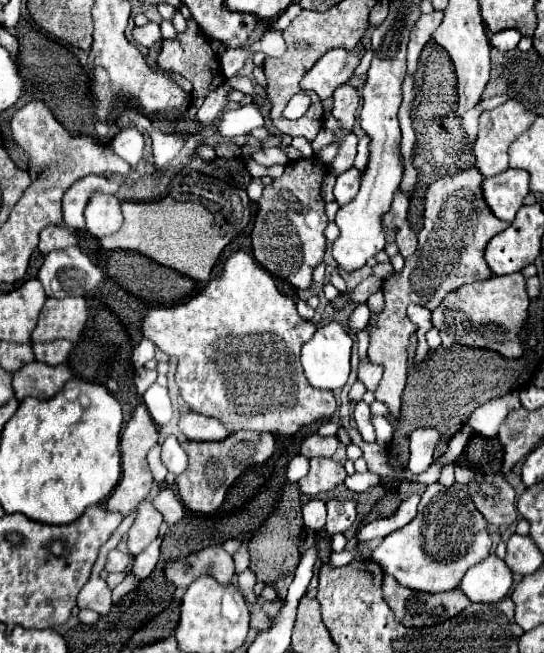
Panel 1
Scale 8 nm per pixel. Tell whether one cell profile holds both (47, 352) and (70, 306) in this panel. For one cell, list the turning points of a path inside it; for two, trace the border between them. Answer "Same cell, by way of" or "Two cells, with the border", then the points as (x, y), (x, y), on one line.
Two cells, with the border (32, 344), (48, 343), (49, 341), (56, 341), (59, 339), (66, 339), (67, 341), (72, 341), (74, 344)

